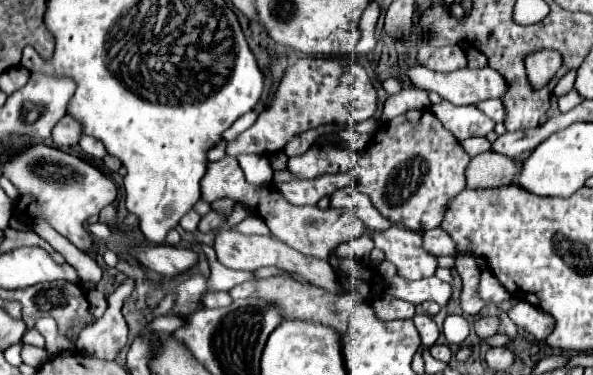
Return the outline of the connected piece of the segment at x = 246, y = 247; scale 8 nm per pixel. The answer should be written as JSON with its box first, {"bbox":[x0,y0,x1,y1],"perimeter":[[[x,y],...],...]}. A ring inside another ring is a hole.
{"bbox":[214,227,340,291],"perimeter":[[[222,227],[216,233],[214,239],[214,251],[216,257],[222,265],[226,265],[228,269],[242,269],[242,271],[254,271],[258,267],[264,265],[272,265],[278,267],[282,271],[288,273],[296,273],[300,277],[304,277],[308,283],[314,283],[318,287],[324,287],[328,291],[340,291],[340,285],[336,283],[336,273],[330,267],[328,261],[312,257],[312,255],[304,255],[292,247],[288,247],[286,243],[274,239],[274,237],[264,237],[264,235],[242,235],[240,231],[234,231],[232,227]]]}

